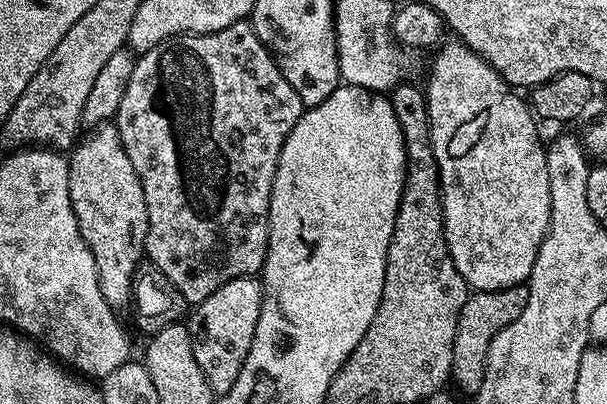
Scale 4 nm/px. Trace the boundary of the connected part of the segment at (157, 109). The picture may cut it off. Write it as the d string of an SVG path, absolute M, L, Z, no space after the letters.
M248 20L235 22L230 24L230 28L222 28L218 32L182 34L179 38L168 38L137 57L134 76L130 76L130 84L126 84L126 96L122 96L122 104L118 104L114 125L120 133L122 148L126 148L126 156L130 156L130 164L134 164L134 172L138 172L138 180L146 196L148 235L144 241L144 252L147 261L166 272L166 276L170 276L170 284L174 284L174 288L178 288L178 292L182 292L182 296L190 304L206 300L206 296L218 292L218 288L222 288L222 284L230 280L250 278L263 271L268 247L270 192L278 156L282 152L282 144L286 144L286 136L290 136L294 124L298 124L305 109L298 92L290 88L290 80L282 76L272 51L264 47L262 40L258 40L252 23Z

